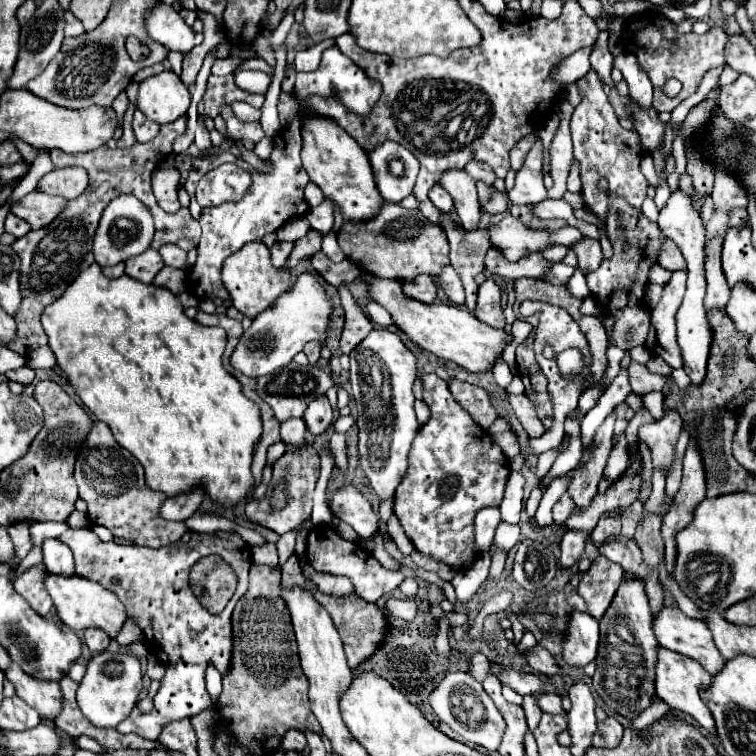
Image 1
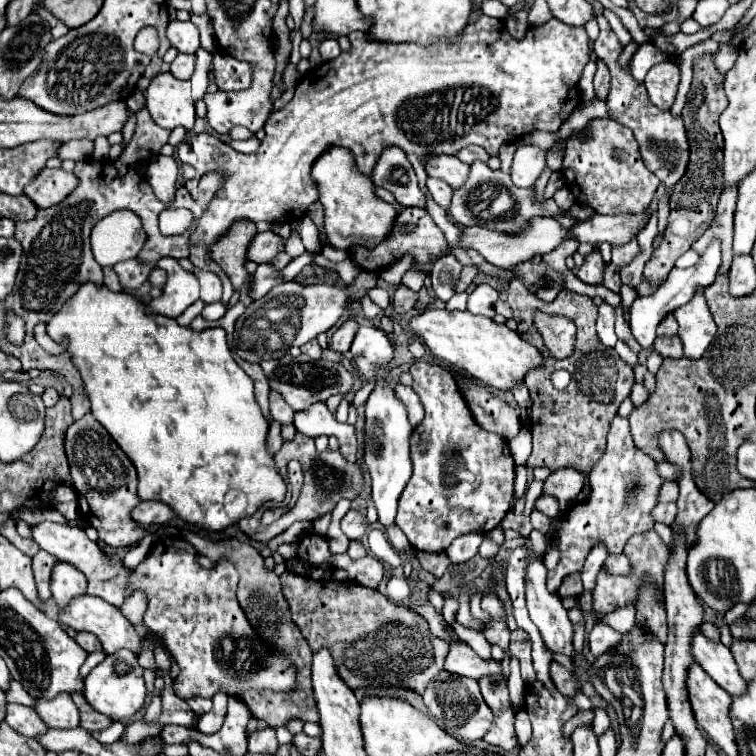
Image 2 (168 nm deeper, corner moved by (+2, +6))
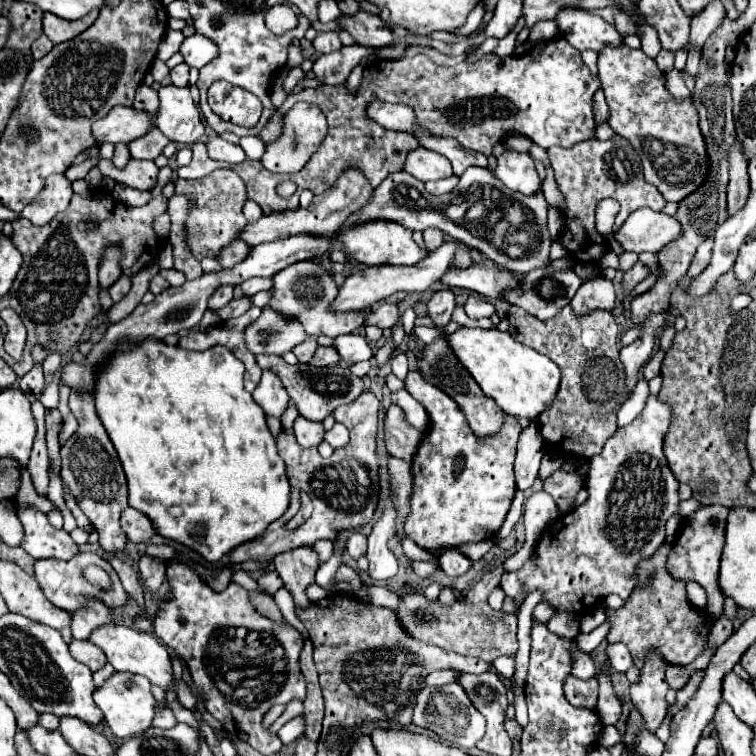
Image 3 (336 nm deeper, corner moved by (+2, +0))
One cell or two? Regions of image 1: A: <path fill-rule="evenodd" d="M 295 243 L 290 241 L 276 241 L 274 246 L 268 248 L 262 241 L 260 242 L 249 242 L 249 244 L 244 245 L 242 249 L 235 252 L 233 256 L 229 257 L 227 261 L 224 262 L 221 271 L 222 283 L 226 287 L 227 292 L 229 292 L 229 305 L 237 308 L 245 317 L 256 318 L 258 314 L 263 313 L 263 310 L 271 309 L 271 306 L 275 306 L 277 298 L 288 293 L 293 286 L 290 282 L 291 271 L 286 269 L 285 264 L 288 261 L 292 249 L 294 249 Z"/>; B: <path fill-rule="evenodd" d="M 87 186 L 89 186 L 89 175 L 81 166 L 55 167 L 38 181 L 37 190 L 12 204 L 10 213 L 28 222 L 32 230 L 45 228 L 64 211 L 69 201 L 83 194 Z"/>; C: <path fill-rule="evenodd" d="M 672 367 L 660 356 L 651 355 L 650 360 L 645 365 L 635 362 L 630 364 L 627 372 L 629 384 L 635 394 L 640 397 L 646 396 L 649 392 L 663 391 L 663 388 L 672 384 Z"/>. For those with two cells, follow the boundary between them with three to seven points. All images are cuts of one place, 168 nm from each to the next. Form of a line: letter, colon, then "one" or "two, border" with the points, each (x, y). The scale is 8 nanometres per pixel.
A: two, border (269, 248), (271, 262), (275, 266), (284, 267)
B: two, border (37, 190), (52, 195), (60, 195), (69, 200)
C: two, border (645, 364), (653, 373), (670, 375)

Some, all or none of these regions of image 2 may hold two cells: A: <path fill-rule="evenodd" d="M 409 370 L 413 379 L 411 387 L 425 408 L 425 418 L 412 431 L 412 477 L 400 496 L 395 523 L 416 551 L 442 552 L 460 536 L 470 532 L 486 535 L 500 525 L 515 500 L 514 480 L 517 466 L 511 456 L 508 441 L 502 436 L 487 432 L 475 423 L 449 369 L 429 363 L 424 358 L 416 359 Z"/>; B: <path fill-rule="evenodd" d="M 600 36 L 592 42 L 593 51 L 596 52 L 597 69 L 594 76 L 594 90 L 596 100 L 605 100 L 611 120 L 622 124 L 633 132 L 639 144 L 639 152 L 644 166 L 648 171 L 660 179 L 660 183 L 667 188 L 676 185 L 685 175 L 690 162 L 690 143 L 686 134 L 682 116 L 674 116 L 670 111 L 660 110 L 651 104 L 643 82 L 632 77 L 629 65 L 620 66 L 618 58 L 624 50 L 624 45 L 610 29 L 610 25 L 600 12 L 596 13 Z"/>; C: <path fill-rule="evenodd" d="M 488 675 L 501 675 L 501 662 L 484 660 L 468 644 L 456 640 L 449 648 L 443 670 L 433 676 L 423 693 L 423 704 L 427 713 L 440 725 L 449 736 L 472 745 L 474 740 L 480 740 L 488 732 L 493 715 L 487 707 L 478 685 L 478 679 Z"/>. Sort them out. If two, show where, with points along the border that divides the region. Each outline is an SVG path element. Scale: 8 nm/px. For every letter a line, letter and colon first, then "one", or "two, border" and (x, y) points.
A: one
B: two, border (597, 60), (599, 59), (609, 72), (609, 91), (605, 100)
C: two, border (443, 670), (445, 669), (456, 675), (463, 675), (477, 680)

